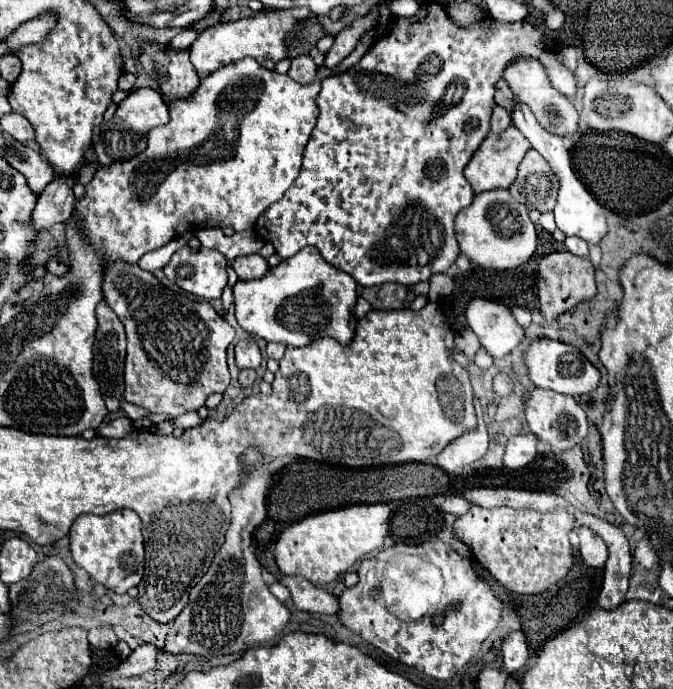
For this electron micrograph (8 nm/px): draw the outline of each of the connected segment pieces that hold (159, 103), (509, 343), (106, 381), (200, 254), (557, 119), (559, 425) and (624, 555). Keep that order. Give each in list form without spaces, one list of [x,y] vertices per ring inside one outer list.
[[[133,89],[119,105],[113,115],[113,119],[107,123],[107,129],[101,129],[93,141],[97,147],[99,163],[107,165],[113,161],[123,161],[131,159],[139,153],[145,151],[147,147],[147,133],[157,127],[157,125],[167,125],[169,123],[169,107],[163,101],[161,93],[155,89]]]
[[[473,299],[465,311],[465,317],[483,349],[493,359],[503,359],[525,339],[525,331],[517,325],[507,305],[487,299]]]
[[[107,301],[97,305],[97,341],[93,347],[93,373],[103,387],[103,399],[111,413],[119,411],[123,397],[123,365],[125,365],[125,327]]]
[[[185,245],[183,249],[179,249],[177,253],[173,253],[171,261],[163,267],[163,273],[169,281],[177,283],[183,291],[191,293],[191,295],[197,295],[197,297],[203,297],[203,299],[219,299],[221,293],[223,293],[223,287],[227,285],[227,259],[215,251],[215,249],[197,249],[193,251],[189,245]]]
[[[515,61],[515,65],[507,67],[505,79],[507,79],[515,99],[533,111],[533,115],[537,117],[539,125],[543,125],[543,129],[547,129],[559,137],[577,133],[577,111],[575,111],[573,103],[567,97],[563,97],[557,89],[553,89],[553,85],[547,77],[547,71],[539,61]]]
[[[535,387],[529,401],[525,403],[525,417],[527,417],[527,425],[529,425],[531,433],[539,441],[547,443],[549,447],[553,447],[557,451],[573,449],[587,435],[587,415],[571,395],[561,395],[555,391]]]
[[[565,505],[565,509],[569,509],[573,513],[577,527],[593,529],[605,541],[605,545],[609,549],[609,559],[605,563],[605,579],[603,579],[603,587],[599,591],[599,605],[605,609],[613,609],[613,607],[621,605],[625,601],[629,573],[633,567],[631,547],[621,531],[621,527],[611,525],[591,513],[577,511],[571,505]]]

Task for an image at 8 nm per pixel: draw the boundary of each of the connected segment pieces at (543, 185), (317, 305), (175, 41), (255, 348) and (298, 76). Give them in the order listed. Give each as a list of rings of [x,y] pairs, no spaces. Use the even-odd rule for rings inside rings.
[[[533,149],[525,153],[519,165],[519,175],[511,185],[509,193],[527,209],[537,209],[539,213],[553,211],[559,191],[559,179],[549,169],[547,161]]]
[[[315,247],[301,249],[295,257],[271,267],[261,279],[237,281],[233,287],[237,323],[263,341],[285,343],[287,347],[303,347],[319,337],[333,337],[341,345],[353,339],[357,283],[347,273],[329,265]]]
[[[187,29],[187,31],[181,31],[179,35],[175,35],[175,37],[171,39],[171,43],[169,43],[169,45],[171,45],[173,49],[181,49],[181,51],[183,51],[183,49],[187,49],[187,47],[195,41],[195,37],[197,37],[197,33]]]
[[[243,339],[235,345],[235,361],[239,369],[259,369],[261,365],[261,353],[259,345],[253,339]]]
[[[301,55],[301,57],[291,61],[291,67],[289,67],[287,75],[293,81],[297,81],[299,85],[311,85],[317,77],[317,65],[309,55]]]

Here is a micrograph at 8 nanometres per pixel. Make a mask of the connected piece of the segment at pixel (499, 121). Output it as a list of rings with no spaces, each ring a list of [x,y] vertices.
[[[495,107],[495,115],[491,117],[491,133],[501,135],[509,125],[511,125],[511,119],[509,119],[507,111],[501,107]]]

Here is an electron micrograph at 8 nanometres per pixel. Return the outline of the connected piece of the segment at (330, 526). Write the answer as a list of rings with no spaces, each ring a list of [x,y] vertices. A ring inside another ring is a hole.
[[[377,503],[353,504],[307,515],[278,535],[274,550],[275,561],[283,575],[303,575],[313,585],[331,583],[363,555],[383,547],[383,539],[389,533],[390,514],[385,503]]]

